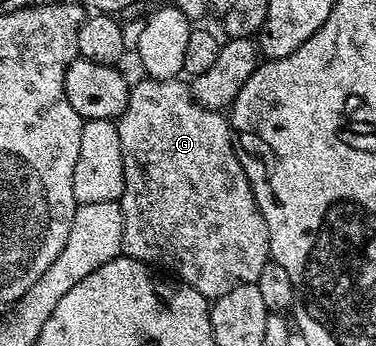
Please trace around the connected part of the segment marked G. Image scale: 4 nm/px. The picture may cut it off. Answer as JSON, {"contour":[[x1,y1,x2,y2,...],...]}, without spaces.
{"contour":[[142,78,130,90,128,106,116,123,120,134,120,154,124,158,124,190,122,191,122,251,134,260,141,260,150,266,163,264,166,268,178,272,177,279,183,284,200,290,206,299,213,302,219,300,228,290,236,290,241,284,257,284,260,270,264,270,266,261,270,259,270,243,268,242,268,226,256,206,256,198,252,194,252,186,240,166,234,153,234,142,230,130,229,119,222,112,213,112,210,108,200,106,190,95,189,87,181,84,181,79,152,80]]}

